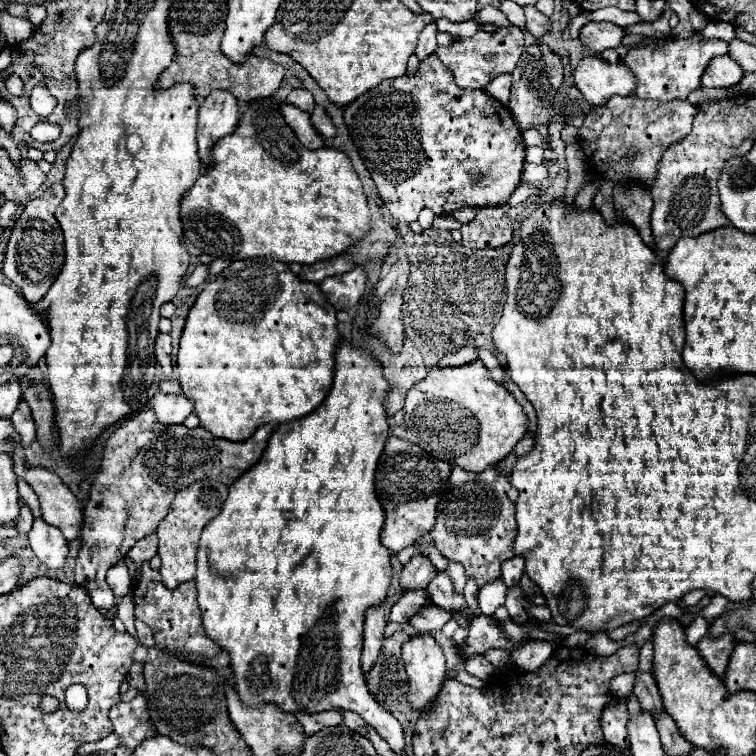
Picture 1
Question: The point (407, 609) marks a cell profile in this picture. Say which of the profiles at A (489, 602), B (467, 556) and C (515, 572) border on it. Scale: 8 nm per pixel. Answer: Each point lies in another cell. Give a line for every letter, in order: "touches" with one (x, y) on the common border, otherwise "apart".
A: apart
B: apart
C: apart

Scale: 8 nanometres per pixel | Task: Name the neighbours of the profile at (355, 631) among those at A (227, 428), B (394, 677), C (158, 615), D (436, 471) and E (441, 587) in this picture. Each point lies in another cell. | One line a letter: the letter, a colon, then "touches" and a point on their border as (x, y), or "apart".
A: touches (324, 397)
B: touches (367, 687)
C: touches (201, 618)
D: touches (380, 501)
E: apart

